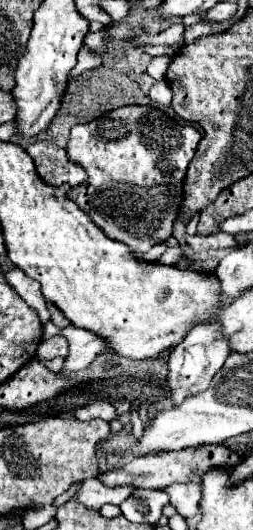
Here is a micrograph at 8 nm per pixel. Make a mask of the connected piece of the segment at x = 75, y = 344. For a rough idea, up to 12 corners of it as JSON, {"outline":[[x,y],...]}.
{"outline":[[44,323],[44,337],[68,339],[64,371],[86,369],[108,345],[96,333]]}

